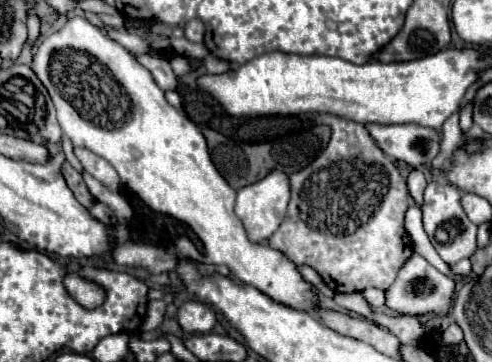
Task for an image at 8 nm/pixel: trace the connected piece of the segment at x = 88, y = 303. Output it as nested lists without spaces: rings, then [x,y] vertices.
[[[69,263],[69,267],[71,267],[71,273],[65,277],[65,287],[67,287],[67,291],[69,291],[83,307],[93,309],[93,307],[101,305],[103,299],[105,299],[105,293],[103,293],[97,285],[89,283],[89,281],[83,281],[83,279],[77,275],[77,265]]]

